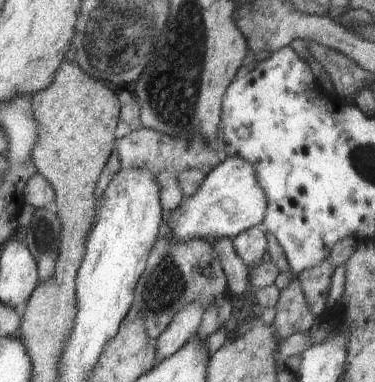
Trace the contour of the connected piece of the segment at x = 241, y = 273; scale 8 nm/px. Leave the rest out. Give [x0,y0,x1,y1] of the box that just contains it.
[211,237,251,296]

